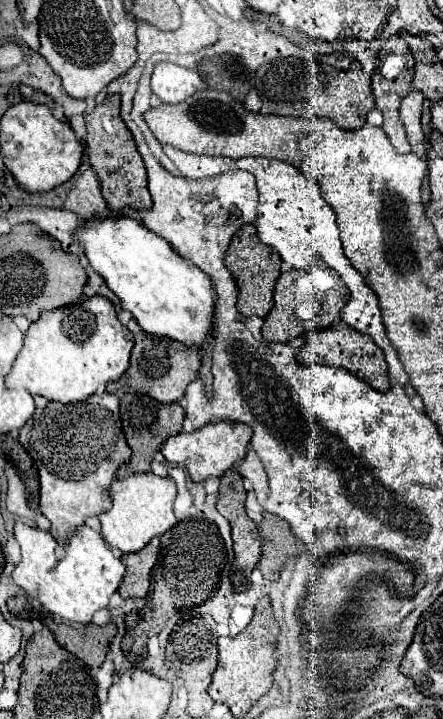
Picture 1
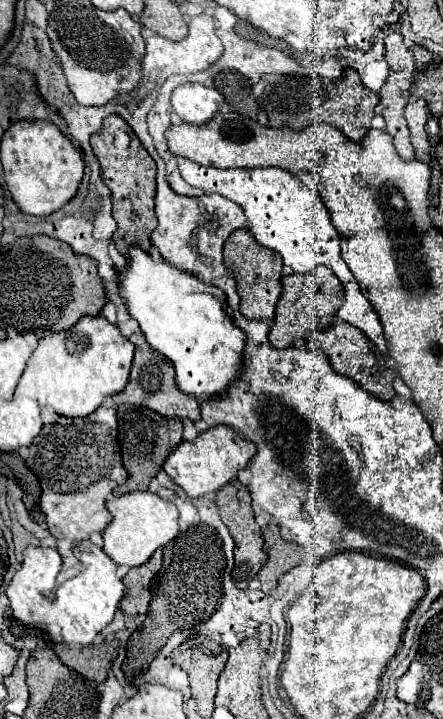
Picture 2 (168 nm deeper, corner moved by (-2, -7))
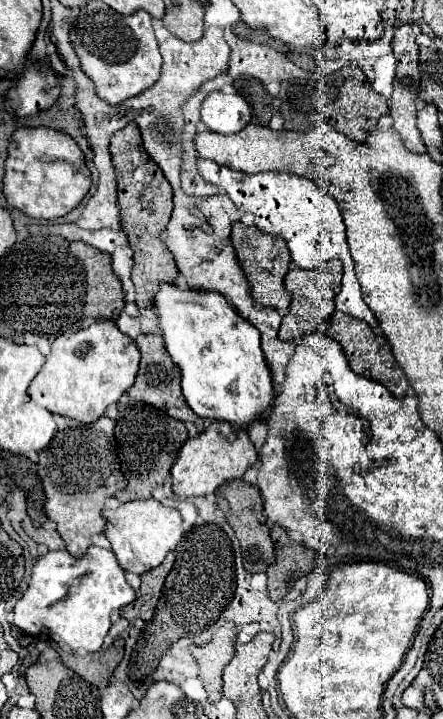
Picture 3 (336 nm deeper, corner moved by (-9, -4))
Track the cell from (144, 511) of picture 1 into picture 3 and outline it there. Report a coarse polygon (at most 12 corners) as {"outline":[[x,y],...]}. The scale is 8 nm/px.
{"outline":[[155,499],[103,511],[123,571],[161,565],[181,515]]}

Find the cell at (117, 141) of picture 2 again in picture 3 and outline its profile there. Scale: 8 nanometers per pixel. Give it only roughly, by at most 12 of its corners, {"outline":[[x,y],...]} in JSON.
{"outline":[[135,123],[113,133],[135,303],[175,283],[173,191]]}

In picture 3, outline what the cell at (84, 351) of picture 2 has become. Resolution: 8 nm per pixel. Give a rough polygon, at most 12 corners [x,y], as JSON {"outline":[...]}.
{"outline":[[113,321],[53,341],[29,387],[95,423],[133,385],[135,341]]}

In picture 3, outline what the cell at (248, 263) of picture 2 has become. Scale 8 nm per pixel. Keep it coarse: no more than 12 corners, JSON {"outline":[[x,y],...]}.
{"outline":[[241,221],[231,241],[263,307],[285,309],[289,249],[279,235]]}

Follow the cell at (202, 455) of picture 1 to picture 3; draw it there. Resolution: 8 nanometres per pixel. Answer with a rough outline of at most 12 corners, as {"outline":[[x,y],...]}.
{"outline":[[215,421],[171,467],[177,497],[241,479],[257,453],[249,435]]}

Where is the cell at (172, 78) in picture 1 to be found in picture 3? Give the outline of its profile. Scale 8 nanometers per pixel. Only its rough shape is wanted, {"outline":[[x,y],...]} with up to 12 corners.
{"outline":[[213,91],[201,119],[215,133],[239,133],[253,121],[241,95]]}

